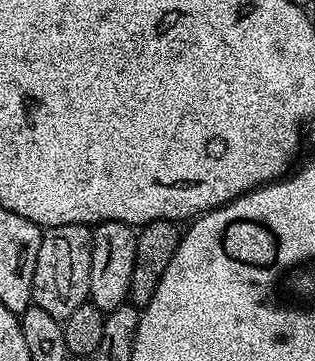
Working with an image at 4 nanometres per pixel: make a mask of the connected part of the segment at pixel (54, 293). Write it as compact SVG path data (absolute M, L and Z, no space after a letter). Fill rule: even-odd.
M69 224L43 231L40 254L36 254L36 270L32 278L33 303L40 310L48 310L52 318L65 322L80 305L87 303L90 294L90 267L92 266L91 225Z

